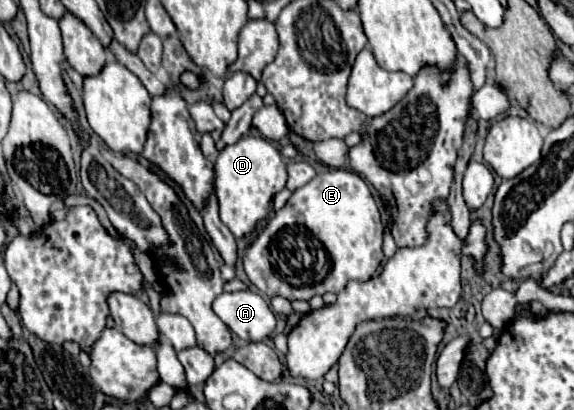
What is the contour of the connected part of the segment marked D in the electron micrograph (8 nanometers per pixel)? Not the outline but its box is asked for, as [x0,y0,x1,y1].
[215,135,287,237]

